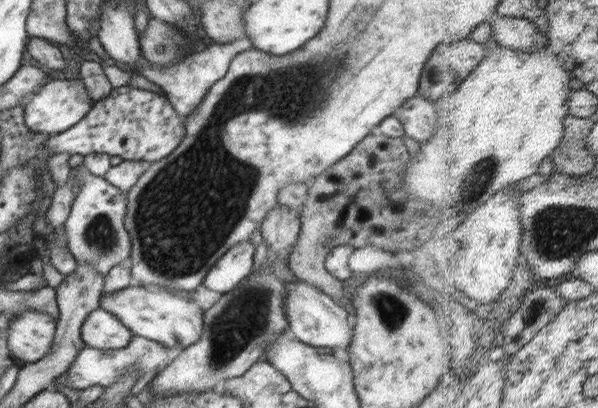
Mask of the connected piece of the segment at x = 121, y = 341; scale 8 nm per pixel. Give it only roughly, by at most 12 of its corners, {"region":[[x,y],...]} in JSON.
{"region":[[98,307],[82,323],[94,349],[123,349],[133,337],[118,317]]}

